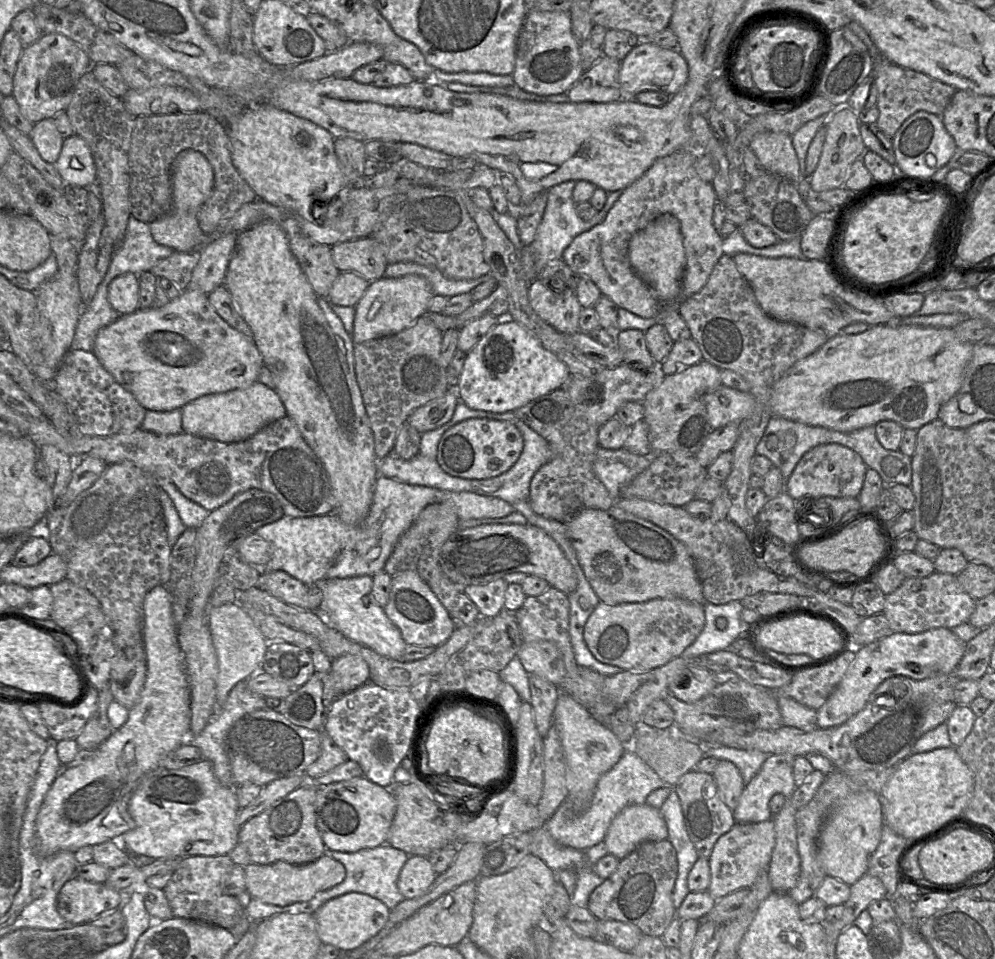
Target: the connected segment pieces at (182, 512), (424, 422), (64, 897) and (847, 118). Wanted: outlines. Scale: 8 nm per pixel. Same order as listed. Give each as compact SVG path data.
M160 476L153 477L156 484L169 496L186 528L197 529L200 527L208 516L209 511L186 498L169 479Z
M451 389L442 397L414 410L406 421L420 434L435 430L451 420L458 402L456 389Z
M74 875L62 886L56 908L70 925L78 925L119 909L130 894L131 890L118 891L105 883L89 882Z
M851 108L841 110L829 117L823 126L826 126L825 142L818 165L808 181L813 192L827 191L842 186L849 177L851 165L866 147L859 130L860 121Z

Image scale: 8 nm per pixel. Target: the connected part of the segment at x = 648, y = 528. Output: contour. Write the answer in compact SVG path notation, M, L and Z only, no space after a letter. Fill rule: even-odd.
M613 505L607 510L585 509L566 525L584 575L602 603L617 605L657 598L706 603L687 547L652 522Z

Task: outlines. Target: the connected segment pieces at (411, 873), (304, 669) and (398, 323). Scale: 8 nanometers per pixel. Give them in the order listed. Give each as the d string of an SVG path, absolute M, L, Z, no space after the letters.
M410 855L400 871L397 887L404 898L412 899L424 894L437 876L428 857Z
M267 641L261 670L281 680L292 690L302 687L315 673L310 652L284 641Z
M416 274L398 278L381 277L370 282L362 298L355 308L354 344L395 335L412 326L420 317L428 312L428 305L434 296L430 283L426 278Z

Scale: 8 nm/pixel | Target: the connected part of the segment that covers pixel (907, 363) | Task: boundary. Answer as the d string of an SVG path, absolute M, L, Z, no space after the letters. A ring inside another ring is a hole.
M878 324L858 334L837 334L827 341L815 352L795 362L774 384L769 401L771 416L801 422L812 426L821 426L828 429L851 432L866 426L875 426L882 420L893 420L904 429L918 430L923 425L938 418L938 412L942 404L948 401L961 387L963 374L972 358L974 344L961 341L956 338L951 328L920 327L904 324Z

